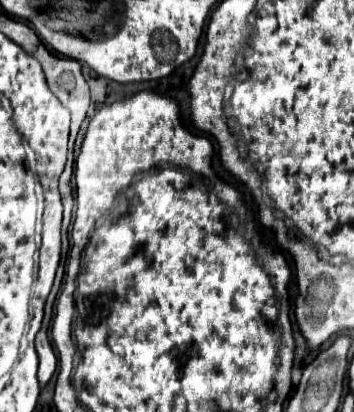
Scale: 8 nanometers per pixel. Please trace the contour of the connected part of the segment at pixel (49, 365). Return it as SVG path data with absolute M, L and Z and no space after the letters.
M35 343L35 349L39 353L39 385L45 387L47 381L53 377L57 367L57 357L51 349L51 343Z

